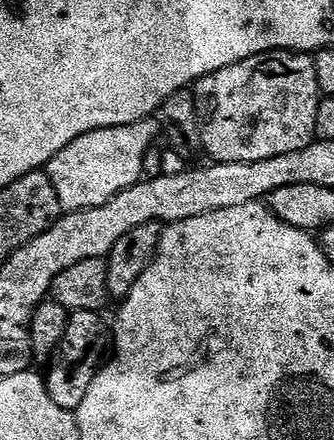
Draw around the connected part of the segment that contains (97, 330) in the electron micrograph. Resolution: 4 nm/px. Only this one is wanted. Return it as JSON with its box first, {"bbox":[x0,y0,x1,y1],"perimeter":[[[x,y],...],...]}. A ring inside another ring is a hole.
{"bbox":[45,311,112,412],"perimeter":[[[97,311],[70,312],[70,329],[64,340],[64,350],[49,364],[50,375],[45,376],[48,393],[60,409],[77,412],[80,401],[84,401],[92,381],[96,381],[98,372],[107,362],[112,347],[112,331],[102,318]]]}

